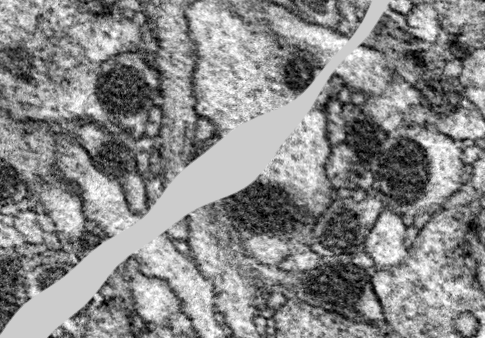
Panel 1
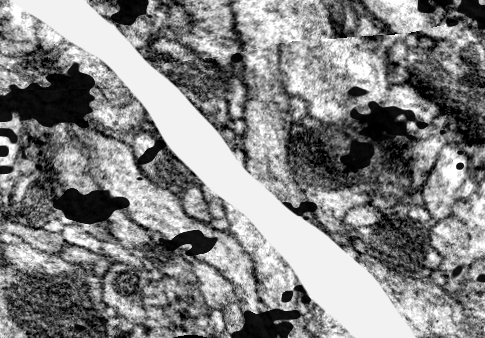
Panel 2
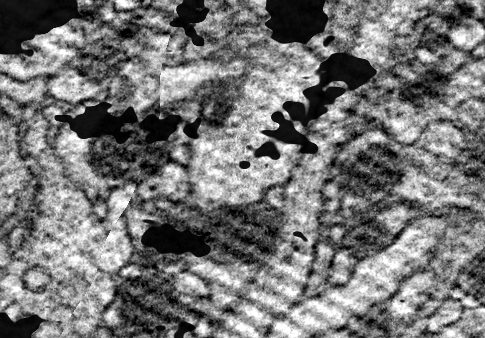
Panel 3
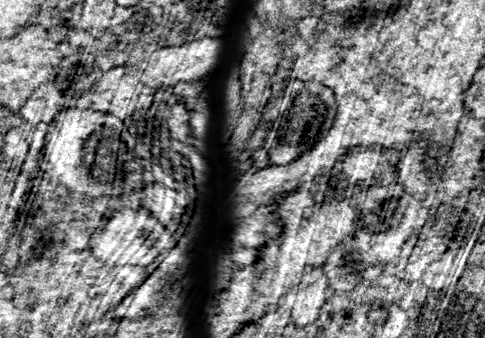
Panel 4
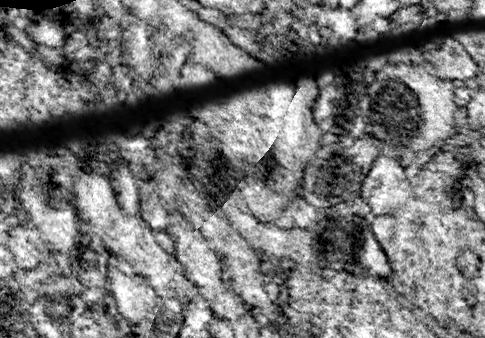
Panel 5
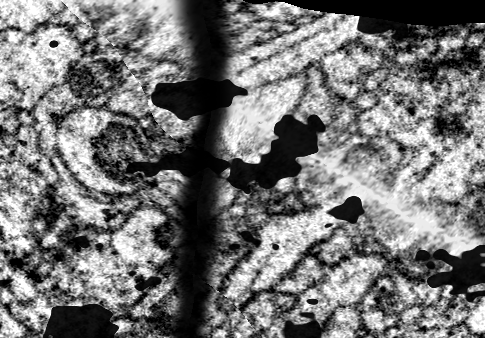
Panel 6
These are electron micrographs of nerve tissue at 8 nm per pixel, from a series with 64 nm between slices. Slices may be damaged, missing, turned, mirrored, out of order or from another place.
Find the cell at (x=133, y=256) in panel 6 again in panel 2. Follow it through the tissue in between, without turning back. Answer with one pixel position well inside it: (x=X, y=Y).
(x=450, y=172)

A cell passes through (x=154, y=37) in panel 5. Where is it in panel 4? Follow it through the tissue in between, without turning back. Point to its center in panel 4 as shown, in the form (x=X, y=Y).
(x=269, y=9)

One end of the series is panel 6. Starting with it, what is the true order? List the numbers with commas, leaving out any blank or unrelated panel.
6, 4, 5, 1, 3, 2

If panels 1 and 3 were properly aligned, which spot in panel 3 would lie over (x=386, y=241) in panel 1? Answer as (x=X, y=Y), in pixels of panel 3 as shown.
(x=111, y=248)

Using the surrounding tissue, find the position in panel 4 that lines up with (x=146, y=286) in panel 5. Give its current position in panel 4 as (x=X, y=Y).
(x=286, y=294)

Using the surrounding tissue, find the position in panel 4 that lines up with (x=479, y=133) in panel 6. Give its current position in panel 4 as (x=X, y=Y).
(x=412, y=80)

